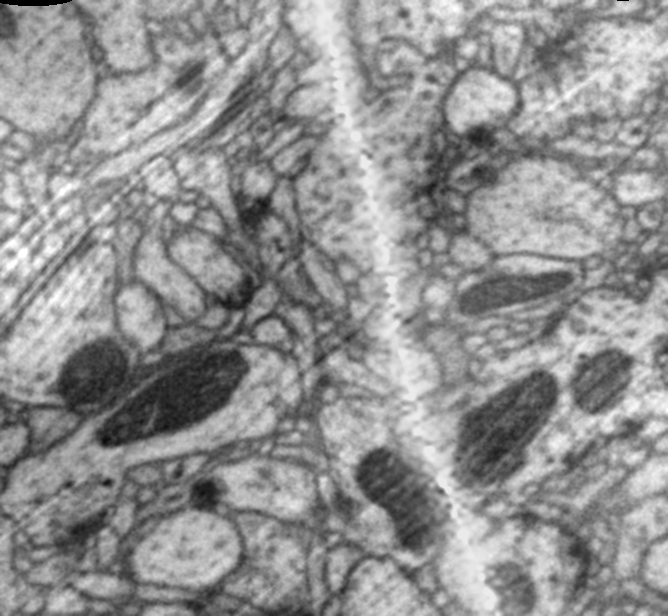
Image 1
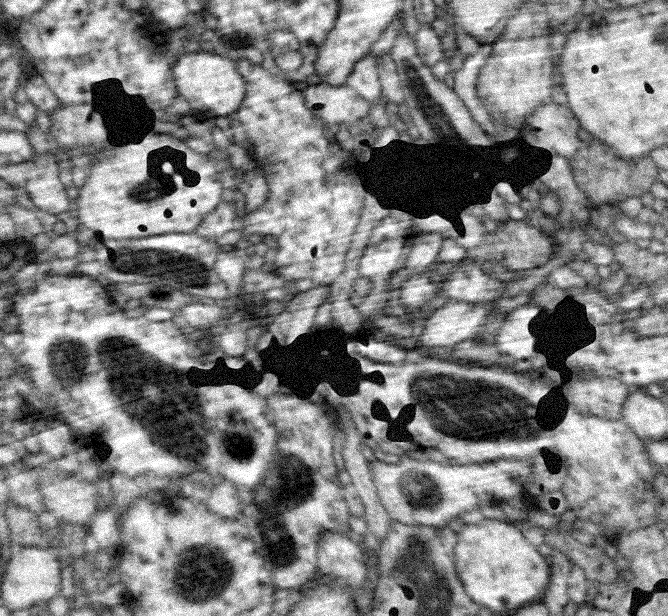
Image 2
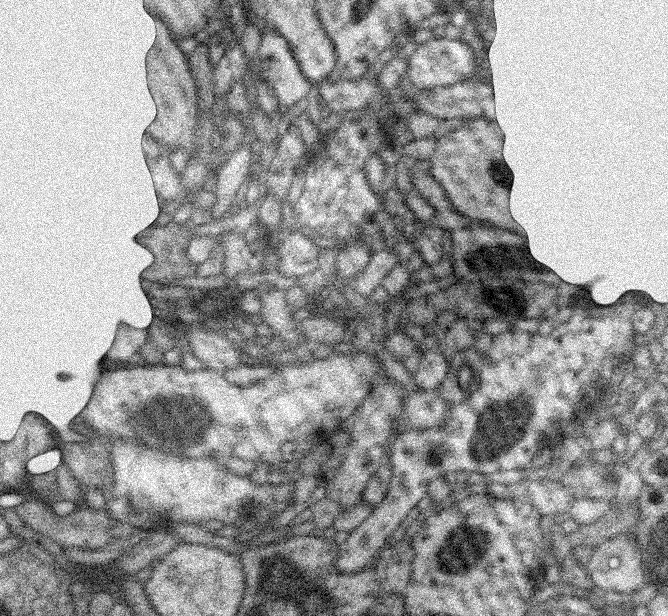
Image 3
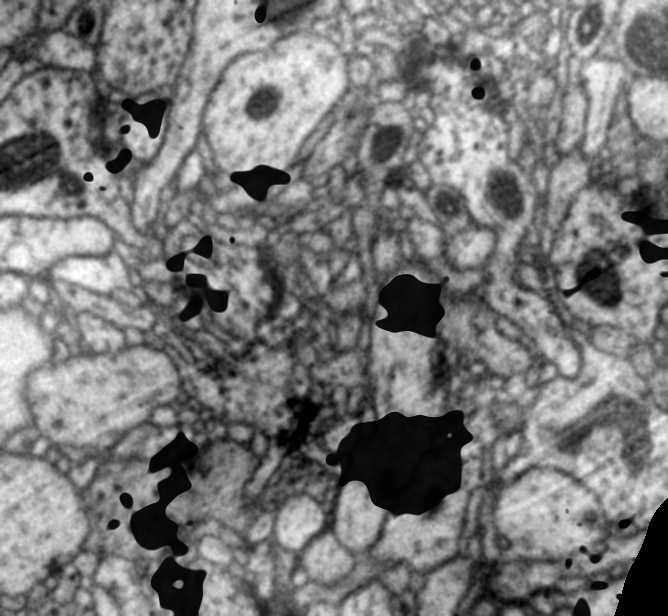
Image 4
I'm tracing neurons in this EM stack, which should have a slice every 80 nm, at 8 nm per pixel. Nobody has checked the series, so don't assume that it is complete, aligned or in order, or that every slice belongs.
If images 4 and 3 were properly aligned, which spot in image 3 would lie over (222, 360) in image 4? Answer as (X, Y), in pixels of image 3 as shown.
(256, 213)

